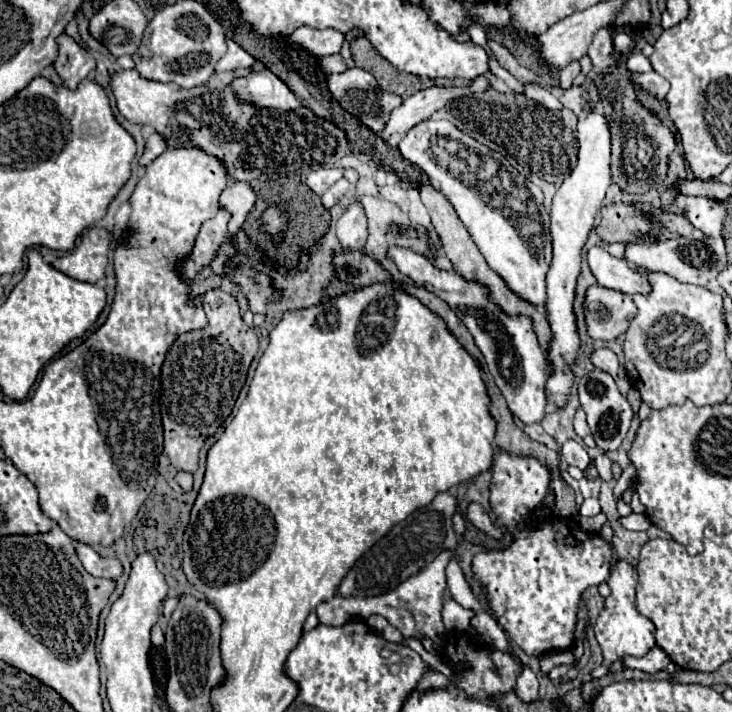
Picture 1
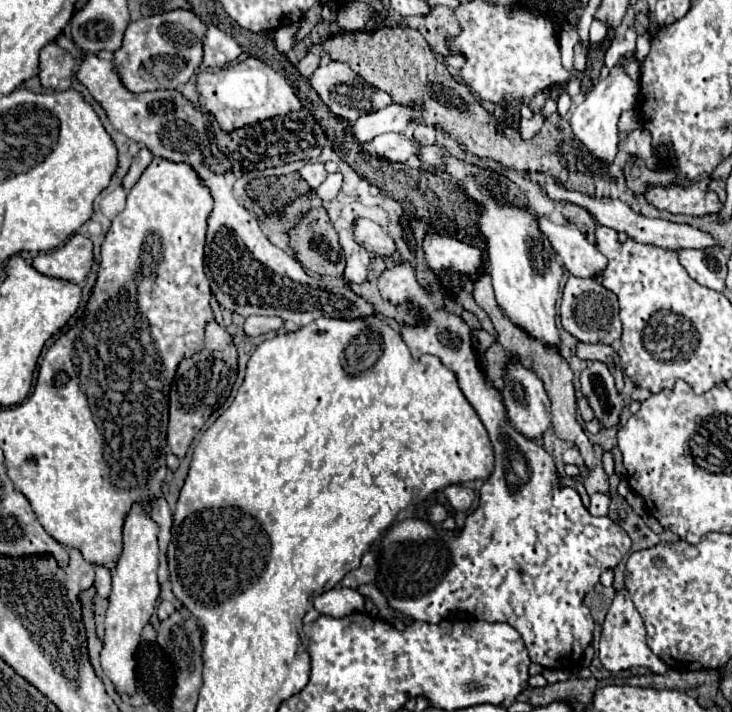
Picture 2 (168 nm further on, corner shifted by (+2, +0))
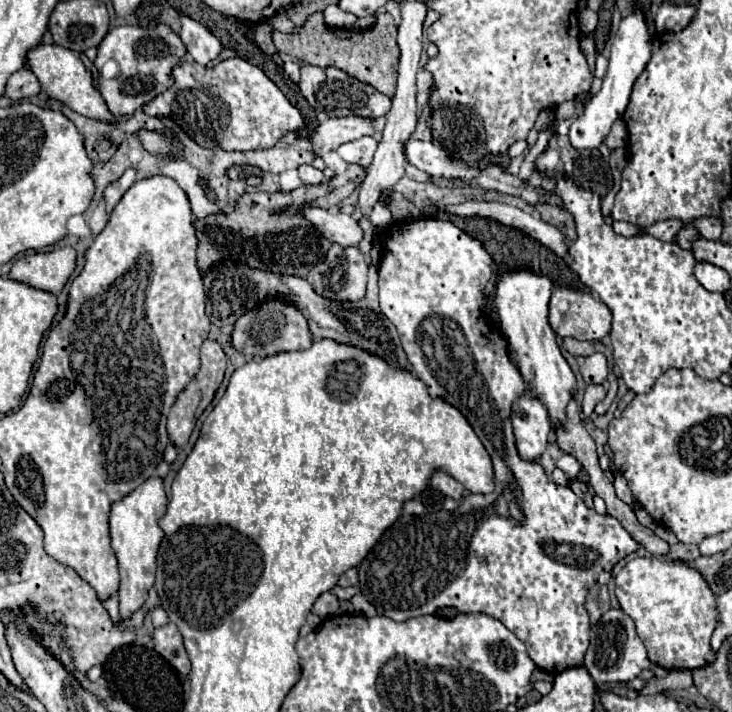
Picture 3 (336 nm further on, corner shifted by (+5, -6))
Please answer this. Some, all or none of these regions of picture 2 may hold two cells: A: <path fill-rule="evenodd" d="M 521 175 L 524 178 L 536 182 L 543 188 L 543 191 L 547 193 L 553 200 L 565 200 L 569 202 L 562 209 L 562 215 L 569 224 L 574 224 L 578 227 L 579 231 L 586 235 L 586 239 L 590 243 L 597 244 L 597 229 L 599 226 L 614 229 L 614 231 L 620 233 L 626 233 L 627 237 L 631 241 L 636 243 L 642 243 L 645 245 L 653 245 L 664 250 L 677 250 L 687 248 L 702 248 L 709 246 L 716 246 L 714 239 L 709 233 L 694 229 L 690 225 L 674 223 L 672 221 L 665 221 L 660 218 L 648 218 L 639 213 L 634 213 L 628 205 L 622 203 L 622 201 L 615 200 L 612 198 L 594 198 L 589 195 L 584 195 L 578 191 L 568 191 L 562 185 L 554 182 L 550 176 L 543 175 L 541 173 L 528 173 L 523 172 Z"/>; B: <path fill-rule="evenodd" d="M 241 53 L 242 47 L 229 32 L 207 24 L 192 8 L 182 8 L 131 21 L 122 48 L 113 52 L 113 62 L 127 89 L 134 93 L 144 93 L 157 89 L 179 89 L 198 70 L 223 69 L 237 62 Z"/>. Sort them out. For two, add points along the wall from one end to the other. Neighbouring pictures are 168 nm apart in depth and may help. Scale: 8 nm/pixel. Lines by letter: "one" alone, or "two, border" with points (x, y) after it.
A: two, border (568, 203), (583, 206), (599, 225)
B: two, border (207, 24), (201, 61), (202, 68)

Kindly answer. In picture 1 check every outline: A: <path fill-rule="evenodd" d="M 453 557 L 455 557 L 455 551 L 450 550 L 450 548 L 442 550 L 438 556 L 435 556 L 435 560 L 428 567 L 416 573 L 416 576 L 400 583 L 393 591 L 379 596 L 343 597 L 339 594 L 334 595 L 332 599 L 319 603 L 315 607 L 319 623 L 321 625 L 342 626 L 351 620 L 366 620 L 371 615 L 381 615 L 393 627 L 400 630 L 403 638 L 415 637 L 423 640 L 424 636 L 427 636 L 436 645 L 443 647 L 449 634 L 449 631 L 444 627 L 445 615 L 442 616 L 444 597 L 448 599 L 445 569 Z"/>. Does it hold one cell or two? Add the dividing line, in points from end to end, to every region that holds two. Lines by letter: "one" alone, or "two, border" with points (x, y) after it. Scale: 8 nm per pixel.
A: one

